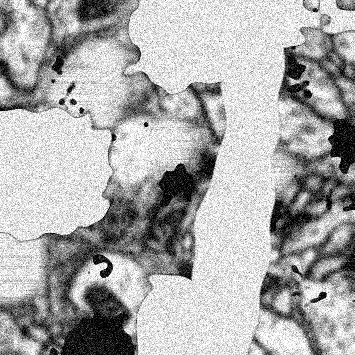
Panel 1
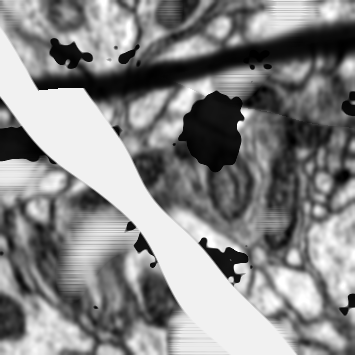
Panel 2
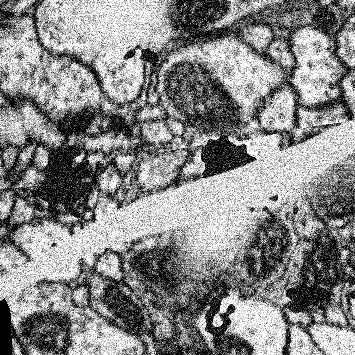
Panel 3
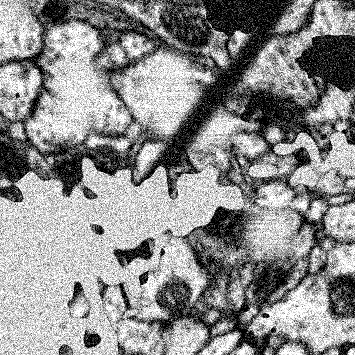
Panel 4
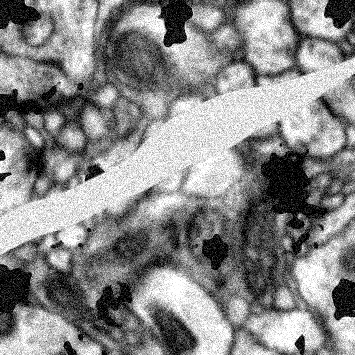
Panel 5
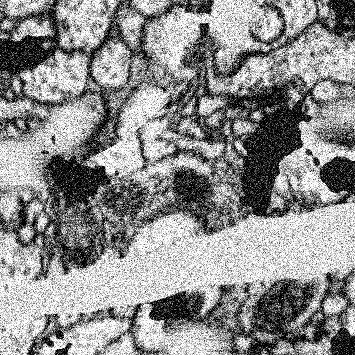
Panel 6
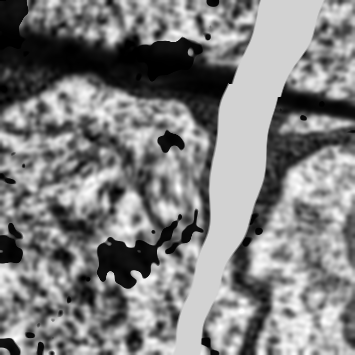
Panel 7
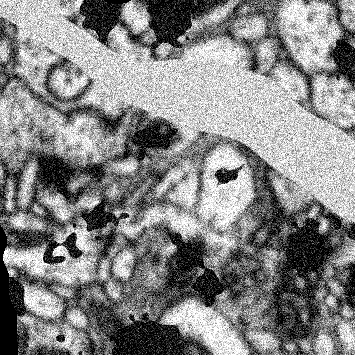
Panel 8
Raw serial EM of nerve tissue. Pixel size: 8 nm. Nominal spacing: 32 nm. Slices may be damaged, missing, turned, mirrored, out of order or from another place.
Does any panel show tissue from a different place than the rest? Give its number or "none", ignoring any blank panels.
7

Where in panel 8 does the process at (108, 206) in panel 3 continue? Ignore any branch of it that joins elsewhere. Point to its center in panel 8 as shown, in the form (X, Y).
(124, 264)

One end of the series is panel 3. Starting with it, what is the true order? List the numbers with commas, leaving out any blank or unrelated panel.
3, 4, 2, 5, 1, 6, 8

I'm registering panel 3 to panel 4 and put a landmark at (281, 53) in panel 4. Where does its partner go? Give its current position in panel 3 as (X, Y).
(67, 71)

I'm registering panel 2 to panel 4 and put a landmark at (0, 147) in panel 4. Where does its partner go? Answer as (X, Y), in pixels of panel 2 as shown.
(341, 80)

